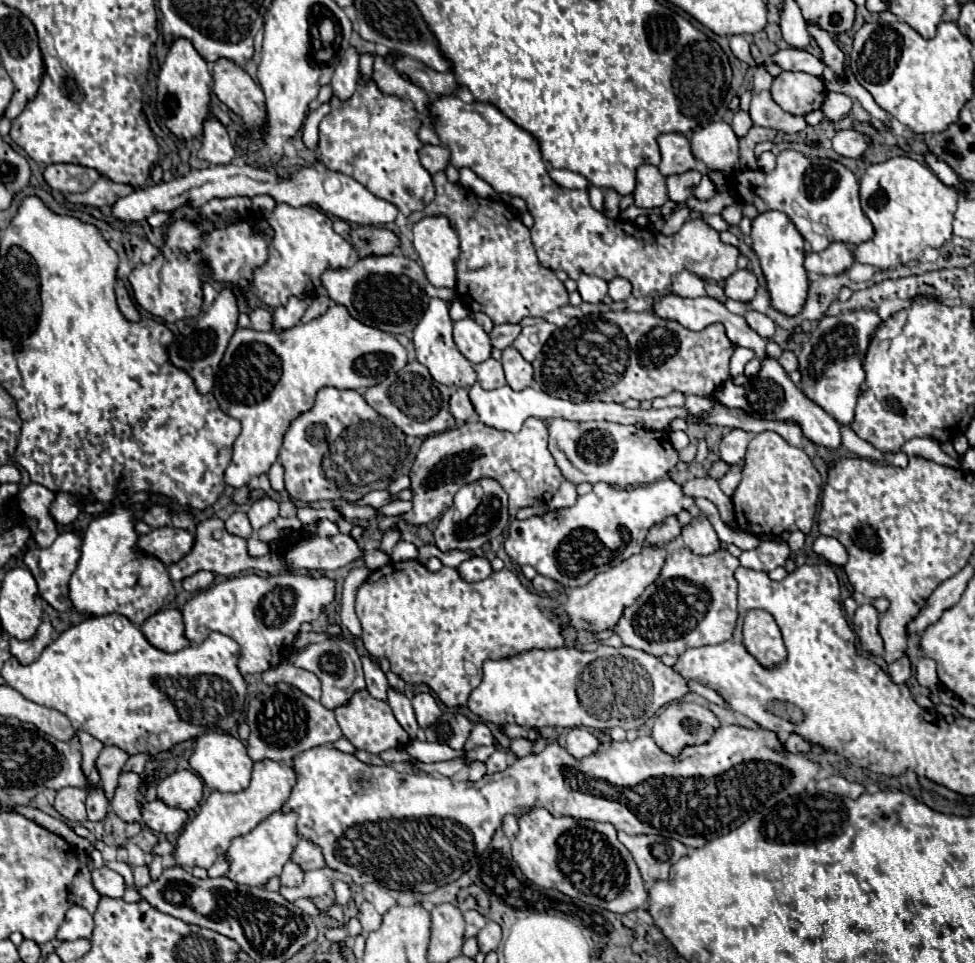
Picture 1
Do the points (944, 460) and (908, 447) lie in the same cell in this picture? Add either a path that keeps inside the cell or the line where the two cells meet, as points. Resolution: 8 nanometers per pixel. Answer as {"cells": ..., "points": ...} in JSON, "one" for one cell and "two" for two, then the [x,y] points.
{"cells":"one","points":[[926,448]]}

